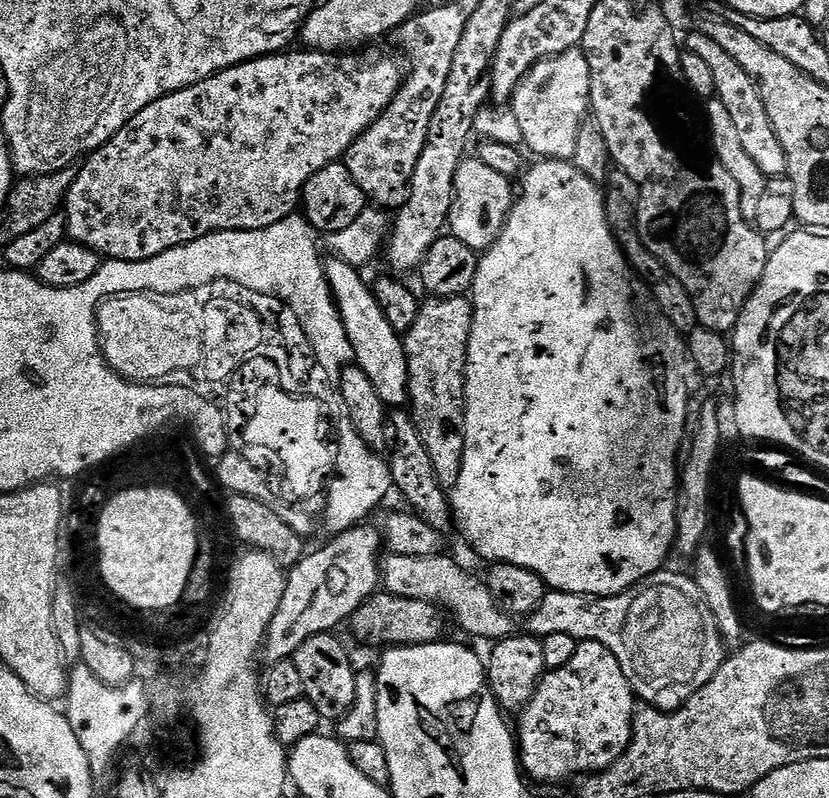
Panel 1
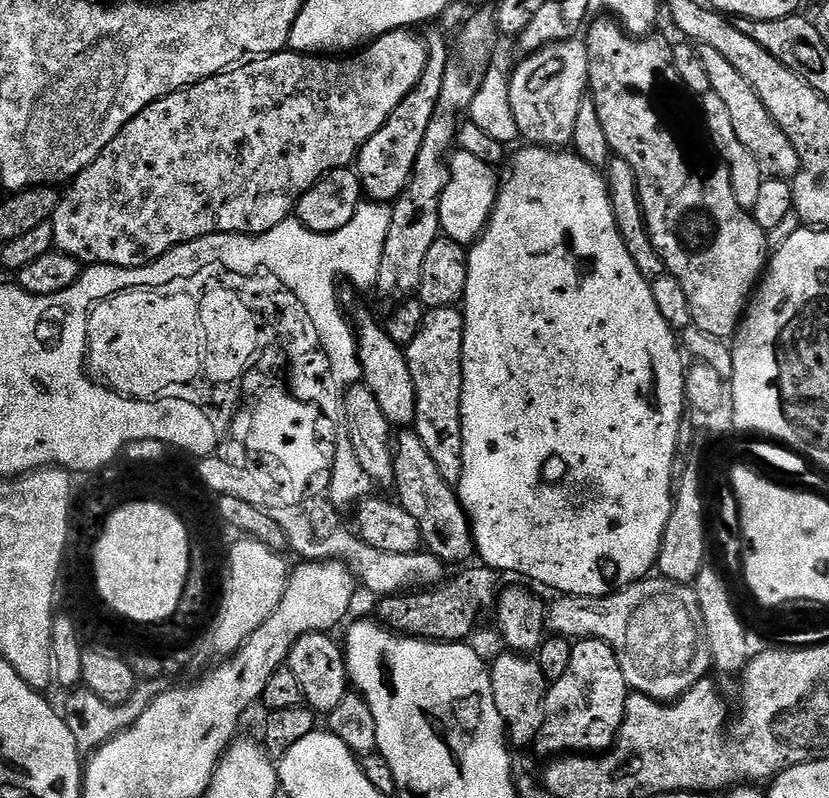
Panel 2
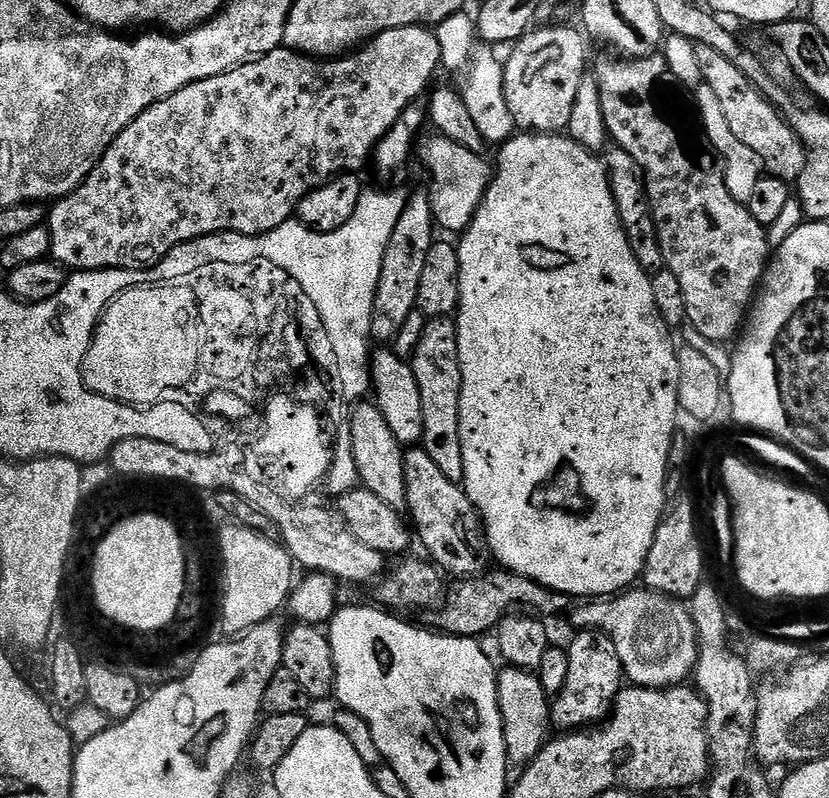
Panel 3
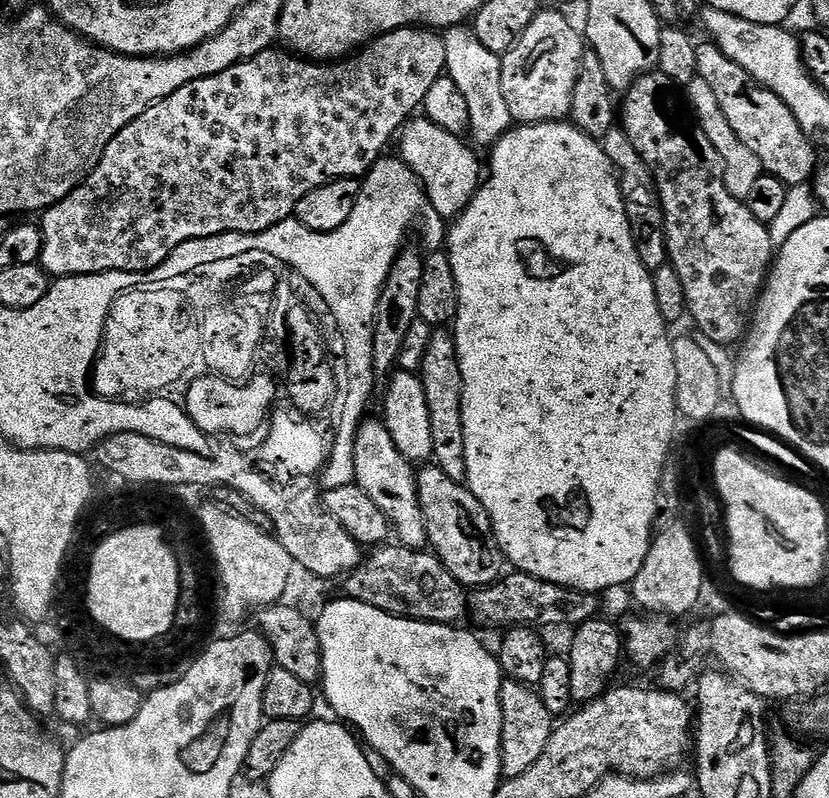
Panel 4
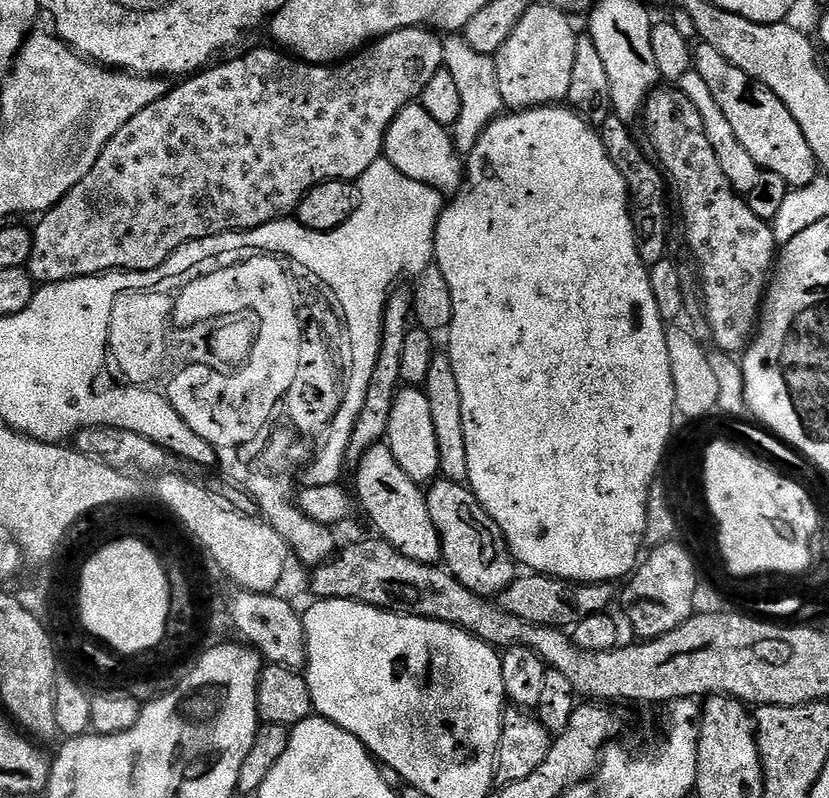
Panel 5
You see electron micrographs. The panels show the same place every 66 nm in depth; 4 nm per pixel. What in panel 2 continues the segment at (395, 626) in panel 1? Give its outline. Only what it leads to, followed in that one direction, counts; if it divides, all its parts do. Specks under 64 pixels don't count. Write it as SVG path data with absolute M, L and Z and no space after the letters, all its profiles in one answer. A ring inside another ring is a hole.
M465 567L456 577L445 579L431 590L412 590L407 594L393 594L379 601L383 627L404 638L433 642L464 642L476 628L480 612L493 607L502 587L501 577L495 568Z

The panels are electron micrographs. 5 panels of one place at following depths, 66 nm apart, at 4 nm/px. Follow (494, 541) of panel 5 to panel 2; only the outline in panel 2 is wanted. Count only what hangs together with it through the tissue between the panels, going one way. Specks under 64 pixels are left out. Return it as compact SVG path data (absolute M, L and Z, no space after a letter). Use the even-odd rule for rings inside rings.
M404 430L404 432L395 437L394 440L394 451L392 457L394 458L394 493L395 499L400 505L406 510L406 514L410 514L414 518L414 522L418 522L418 530L420 531L420 539L422 541L423 547L429 552L433 552L434 555L438 557L445 565L451 566L451 564L463 565L465 562L463 560L473 559L474 556L474 545L472 542L472 524L468 520L468 515L464 513L464 507L460 505L460 497L458 495L457 489L453 485L446 482L446 478L442 478L442 470L438 470L438 466L434 466L434 458L430 458L430 450L426 450L426 446L422 446L422 438L418 438L418 434L414 430Z

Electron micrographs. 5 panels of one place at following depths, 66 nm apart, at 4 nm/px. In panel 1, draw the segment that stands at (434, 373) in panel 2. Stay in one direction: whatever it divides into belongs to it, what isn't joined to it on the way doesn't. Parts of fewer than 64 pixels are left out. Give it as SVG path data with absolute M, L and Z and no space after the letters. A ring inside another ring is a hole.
M442 296L428 298L418 310L418 319L414 326L403 333L402 339L408 363L408 404L412 419L422 434L422 442L426 442L426 450L430 450L430 458L434 462L436 477L451 490L458 482L458 474L462 474L462 458L464 457L464 375L468 361L468 343L472 329L472 302L462 296Z

